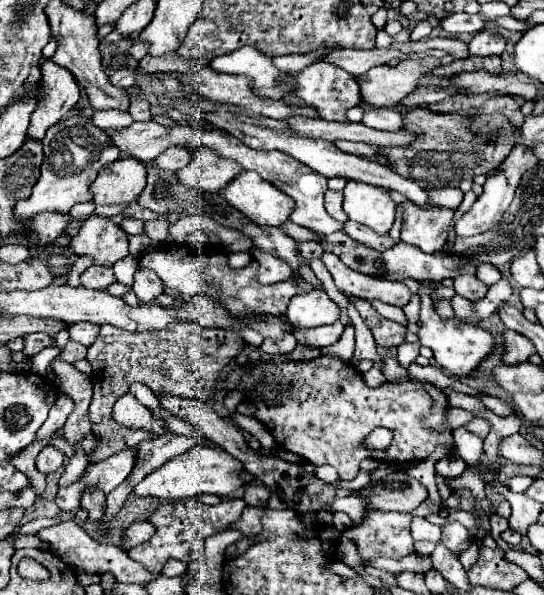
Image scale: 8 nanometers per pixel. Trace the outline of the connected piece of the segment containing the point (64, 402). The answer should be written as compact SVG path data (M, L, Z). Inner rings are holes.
M60 396L60 398L56 400L56 404L52 406L48 420L46 420L46 422L40 426L40 430L36 432L36 442L46 440L56 428L60 428L60 426L66 422L66 418L68 418L68 414L72 412L72 408L74 408L72 398L68 398L68 396Z

